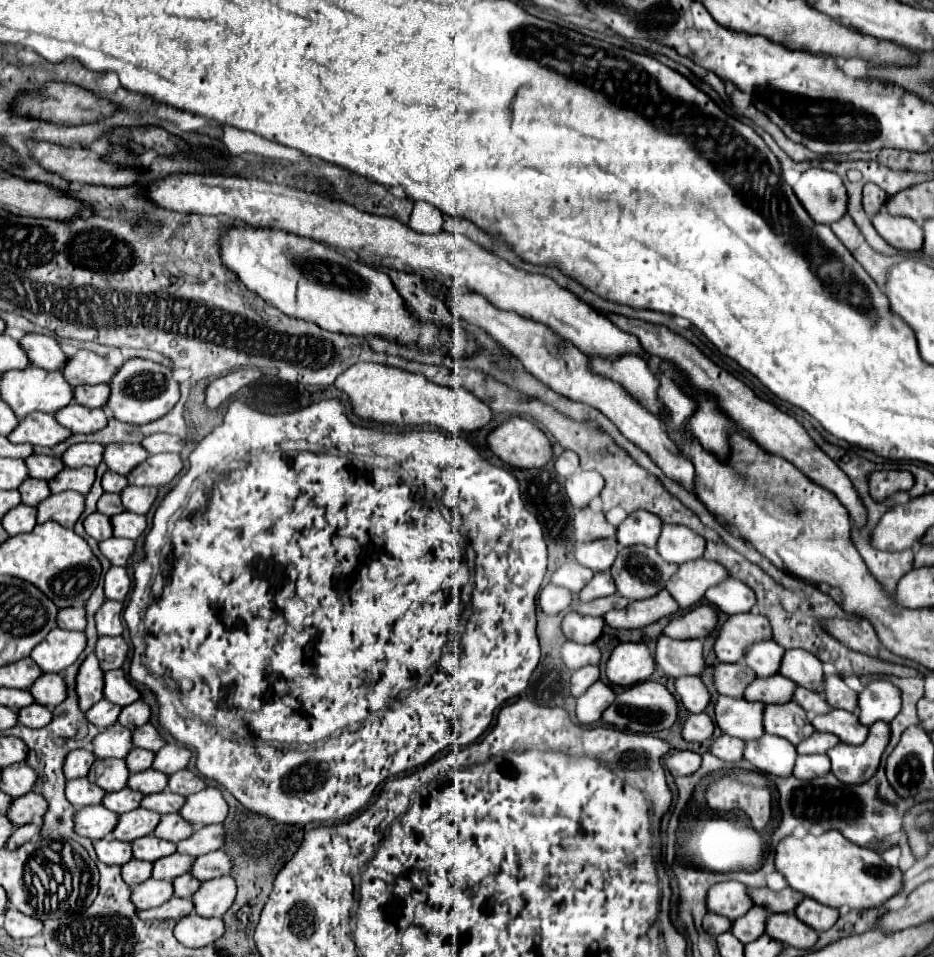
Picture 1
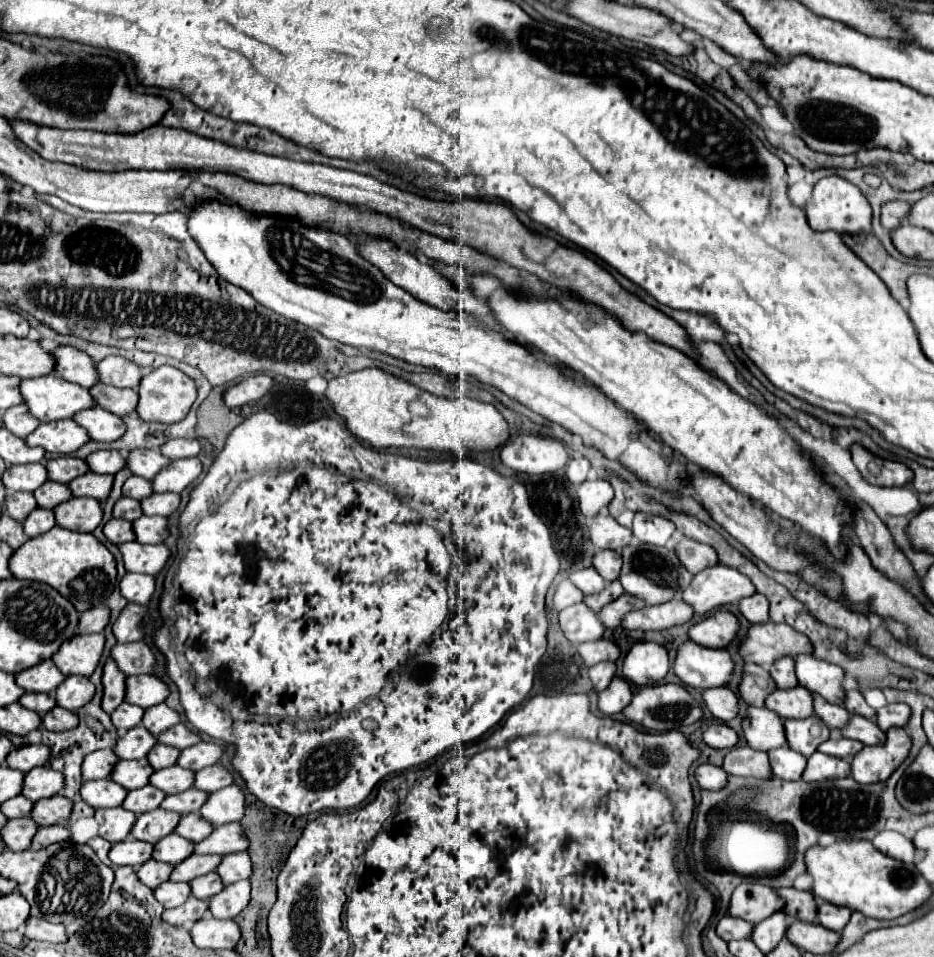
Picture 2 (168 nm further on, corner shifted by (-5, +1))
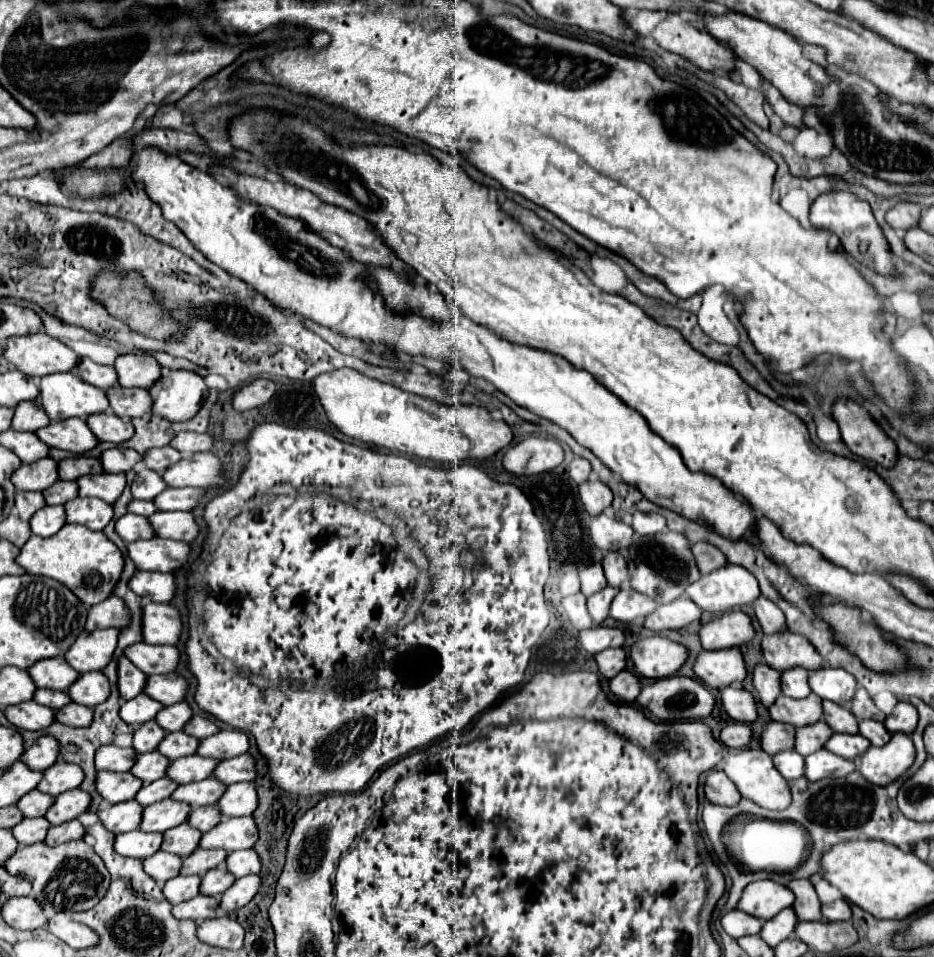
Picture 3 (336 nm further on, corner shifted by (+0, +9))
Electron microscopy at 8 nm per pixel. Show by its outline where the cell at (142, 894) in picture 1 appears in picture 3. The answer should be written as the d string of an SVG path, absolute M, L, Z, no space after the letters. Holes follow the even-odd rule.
M190 875L190 877L174 877L174 879L168 879L162 887L162 893L164 897L172 903L172 905L178 905L182 901L188 901L192 897L198 895L198 883L200 883L200 877L198 875Z

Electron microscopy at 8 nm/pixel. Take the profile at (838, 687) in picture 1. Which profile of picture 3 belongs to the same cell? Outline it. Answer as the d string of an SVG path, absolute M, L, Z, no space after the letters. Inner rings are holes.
M858 689L854 699L848 703L848 709L860 717L860 719L878 719L878 721L884 721L884 713L874 705L874 701L870 699L870 695L864 691L864 689Z

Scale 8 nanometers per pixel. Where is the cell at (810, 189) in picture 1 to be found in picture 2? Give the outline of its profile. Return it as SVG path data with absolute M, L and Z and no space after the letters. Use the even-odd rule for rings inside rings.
M825 177L821 179L815 189L813 189L813 201L805 207L807 213L807 221L815 231L825 231L825 229L833 229L839 235L847 233L847 235L859 235L859 237L867 237L871 233L871 205L867 201L867 197L859 191L859 187L851 185L849 181L841 179L841 177Z

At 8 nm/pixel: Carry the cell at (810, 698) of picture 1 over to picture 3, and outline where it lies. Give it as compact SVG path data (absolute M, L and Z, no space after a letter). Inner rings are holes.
M822 701L824 705L824 721L836 731L836 733L856 733L858 731L858 721L856 717L844 707L834 701Z

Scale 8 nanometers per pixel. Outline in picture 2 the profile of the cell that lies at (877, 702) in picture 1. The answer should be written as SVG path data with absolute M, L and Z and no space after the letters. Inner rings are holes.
M891 703L877 711L877 725L881 731L889 731L891 727L907 727L907 719L911 717L911 707L905 703Z

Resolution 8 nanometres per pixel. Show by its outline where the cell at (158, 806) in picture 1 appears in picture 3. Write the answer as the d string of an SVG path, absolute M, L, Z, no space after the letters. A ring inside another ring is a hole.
M208 777L208 779L202 779L202 781L180 785L172 793L172 799L184 801L190 807L196 807L196 805L200 805L200 807L202 805L216 805L216 799L220 799L224 789L226 789L226 785L218 783L218 779L214 779L214 777Z

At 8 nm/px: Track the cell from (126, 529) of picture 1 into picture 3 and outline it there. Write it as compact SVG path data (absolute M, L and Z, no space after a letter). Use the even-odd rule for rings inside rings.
M156 511L148 517L154 533L166 539L192 541L198 533L198 525L190 511Z

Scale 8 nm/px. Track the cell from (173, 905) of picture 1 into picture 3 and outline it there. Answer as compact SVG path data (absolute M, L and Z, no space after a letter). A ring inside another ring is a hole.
M196 895L190 901L178 903L172 907L172 915L176 919L212 919L218 913L218 897L206 897L206 895Z

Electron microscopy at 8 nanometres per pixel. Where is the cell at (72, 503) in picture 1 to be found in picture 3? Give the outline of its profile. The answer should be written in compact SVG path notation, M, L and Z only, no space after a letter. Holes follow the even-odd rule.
M76 497L64 503L66 521L86 525L92 531L102 531L112 519L112 505L102 499L84 499Z

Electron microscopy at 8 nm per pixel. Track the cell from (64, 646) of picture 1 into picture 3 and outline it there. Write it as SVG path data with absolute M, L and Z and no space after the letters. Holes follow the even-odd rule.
M96 629L92 633L82 633L64 653L64 659L80 673L102 671L114 653L116 641L118 629Z

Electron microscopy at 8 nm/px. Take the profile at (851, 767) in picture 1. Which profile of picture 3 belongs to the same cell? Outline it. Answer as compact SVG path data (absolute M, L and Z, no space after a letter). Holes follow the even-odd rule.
M896 731L884 747L868 747L860 755L860 773L866 781L888 785L914 763L914 745L910 735Z

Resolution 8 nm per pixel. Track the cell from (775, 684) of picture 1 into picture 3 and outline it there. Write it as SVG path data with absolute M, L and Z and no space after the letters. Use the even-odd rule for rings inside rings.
M810 693L804 699L792 699L786 695L780 695L770 707L768 713L774 721L790 723L790 725L810 725L822 719L822 699L814 693Z

